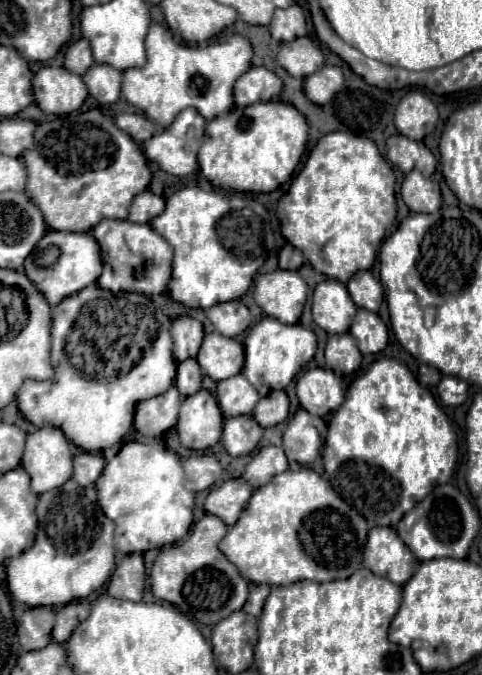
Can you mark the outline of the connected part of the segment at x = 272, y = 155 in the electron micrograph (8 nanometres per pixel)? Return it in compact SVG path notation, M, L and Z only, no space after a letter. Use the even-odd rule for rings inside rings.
M284 101L258 103L246 109L232 109L226 117L218 117L212 123L208 123L204 143L198 151L198 163L202 175L214 187L220 187L224 191L240 191L240 193L270 193L292 177L306 149L306 141L308 141L308 125L304 115L294 105Z

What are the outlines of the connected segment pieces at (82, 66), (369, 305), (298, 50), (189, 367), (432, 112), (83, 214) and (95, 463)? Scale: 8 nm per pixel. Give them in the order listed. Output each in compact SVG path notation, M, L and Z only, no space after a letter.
M80 39L80 41L70 43L70 47L66 51L66 59L64 59L64 67L68 71L78 73L78 75L84 75L86 69L90 69L92 63L94 63L92 49L90 49L90 43L86 39Z
M358 271L350 281L348 281L348 291L352 301L368 311L378 311L380 303L384 299L384 289L382 283L370 273L370 271Z
M300 37L290 43L282 43L278 51L278 63L292 77L308 77L324 65L324 55L310 37Z
M196 359L178 363L176 387L178 387L178 391L180 391L184 397L194 395L196 391L200 391L200 387L202 387L202 369L200 369L200 365L198 365Z
M422 91L406 93L400 99L394 115L396 129L414 141L422 141L426 135L430 135L436 129L436 121L438 109Z
M100 109L40 123L34 133L34 147L26 149L22 159L28 169L26 195L40 207L48 227L56 231L90 231L106 217L126 219L132 199L148 189L152 177L142 149L132 141L130 135L122 133L112 119L102 115Z
M80 453L80 455L74 457L74 475L72 475L72 479L78 481L84 487L92 485L100 477L104 465L106 465L106 461L100 453Z

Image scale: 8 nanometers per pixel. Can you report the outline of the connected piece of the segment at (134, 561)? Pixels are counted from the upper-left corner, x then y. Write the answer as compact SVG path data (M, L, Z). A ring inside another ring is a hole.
M140 553L126 555L110 579L108 595L116 599L140 601L144 593L144 577L146 577L146 571L144 571L142 555Z

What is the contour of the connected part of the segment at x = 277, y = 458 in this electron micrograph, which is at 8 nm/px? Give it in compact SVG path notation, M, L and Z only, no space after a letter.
M268 445L268 447L262 447L254 457L252 461L248 463L246 471L244 471L244 479L254 487L262 487L266 485L274 475L278 473L284 473L288 469L288 461L286 461L286 455L280 447L274 447L274 445Z

